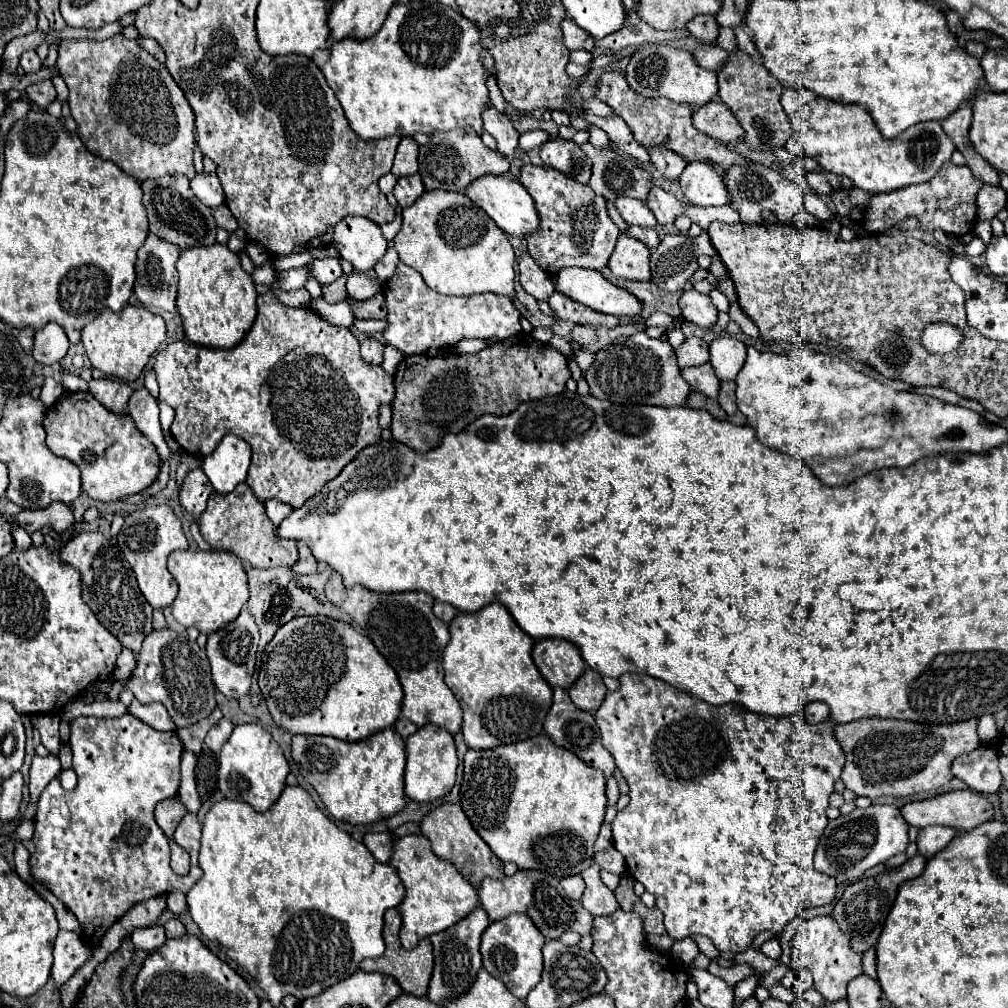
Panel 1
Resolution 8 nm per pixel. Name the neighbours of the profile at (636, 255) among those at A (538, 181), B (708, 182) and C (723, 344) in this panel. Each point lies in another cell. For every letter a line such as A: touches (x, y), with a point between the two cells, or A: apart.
A: touches (613, 249)
B: apart
C: apart

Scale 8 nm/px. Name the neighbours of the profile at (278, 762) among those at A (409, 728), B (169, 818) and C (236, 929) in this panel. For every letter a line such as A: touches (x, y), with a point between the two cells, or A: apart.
A: apart
B: apart
C: touches (251, 805)

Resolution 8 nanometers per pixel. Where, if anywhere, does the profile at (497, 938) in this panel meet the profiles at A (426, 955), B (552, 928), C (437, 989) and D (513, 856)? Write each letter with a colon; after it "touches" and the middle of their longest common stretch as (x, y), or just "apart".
A: apart
B: touches (528, 917)
C: touches (480, 944)
D: apart

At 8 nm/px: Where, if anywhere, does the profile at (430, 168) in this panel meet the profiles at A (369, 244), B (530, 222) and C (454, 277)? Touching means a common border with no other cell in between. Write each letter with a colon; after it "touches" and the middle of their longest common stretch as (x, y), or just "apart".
A: apart
B: touches (483, 177)
C: touches (445, 190)

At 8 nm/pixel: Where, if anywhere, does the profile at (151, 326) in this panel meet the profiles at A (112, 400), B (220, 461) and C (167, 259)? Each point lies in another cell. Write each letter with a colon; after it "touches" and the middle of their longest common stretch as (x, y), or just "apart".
A: touches (119, 379)
B: apart
C: touches (148, 308)

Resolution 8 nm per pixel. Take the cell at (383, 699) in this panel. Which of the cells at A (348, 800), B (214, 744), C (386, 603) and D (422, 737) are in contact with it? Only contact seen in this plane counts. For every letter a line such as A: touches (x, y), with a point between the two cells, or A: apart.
A: touches (340, 738)
B: apart
C: touches (385, 660)
D: apart

